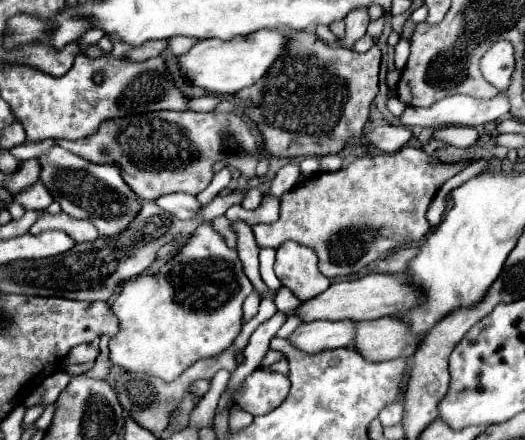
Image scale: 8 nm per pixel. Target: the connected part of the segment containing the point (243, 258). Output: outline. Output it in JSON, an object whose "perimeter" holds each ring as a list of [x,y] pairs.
{"perimeter":[[[234,220],[232,230],[236,230],[236,236],[238,236],[238,256],[240,256],[240,262],[244,264],[244,274],[250,278],[250,282],[258,290],[258,294],[264,296],[268,292],[268,288],[262,282],[260,272],[258,272],[258,246],[254,242],[252,226],[244,220]]]}

